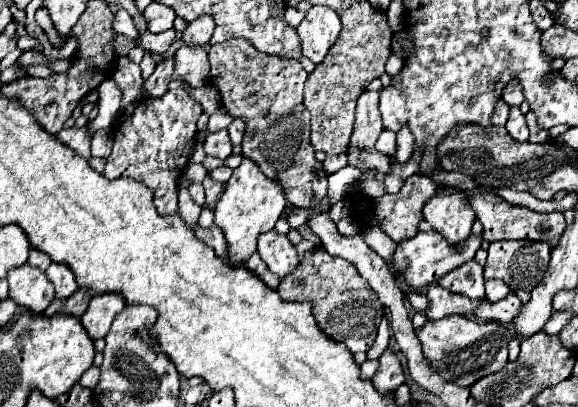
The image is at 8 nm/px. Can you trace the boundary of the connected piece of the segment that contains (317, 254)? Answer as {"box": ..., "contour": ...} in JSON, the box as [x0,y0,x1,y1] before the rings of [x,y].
{"box":[277,248,385,354],"contour":[[[313,248],[305,252],[301,264],[285,276],[277,288],[279,296],[287,302],[309,302],[317,326],[335,342],[343,342],[353,354],[365,352],[377,336],[385,308],[371,290],[371,286],[361,278],[355,264],[335,258],[323,248]]]}

